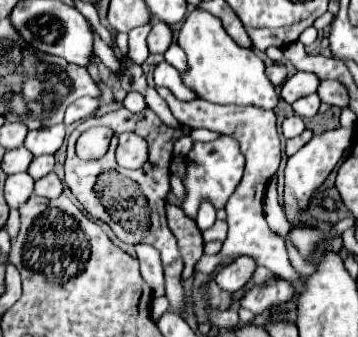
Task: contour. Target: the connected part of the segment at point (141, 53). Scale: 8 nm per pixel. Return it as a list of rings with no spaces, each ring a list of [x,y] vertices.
[[[146,24],[146,26],[140,26],[140,28],[134,28],[130,34],[128,34],[128,54],[120,60],[120,70],[116,72],[116,78],[122,78],[128,64],[144,64],[146,58],[148,58],[148,48],[146,48],[146,36],[150,32],[152,24]]]

